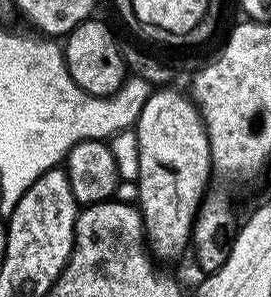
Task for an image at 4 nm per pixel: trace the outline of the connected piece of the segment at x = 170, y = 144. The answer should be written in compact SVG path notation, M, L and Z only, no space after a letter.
M159 87L141 109L139 120L133 128L137 135L137 152L141 162L139 172L140 199L137 208L143 215L143 226L147 232L147 244L160 262L171 261L191 245L191 230L195 227L195 216L208 192L207 180L213 177L211 148L207 138L207 128L203 125L203 116L199 107L186 92L172 87Z

